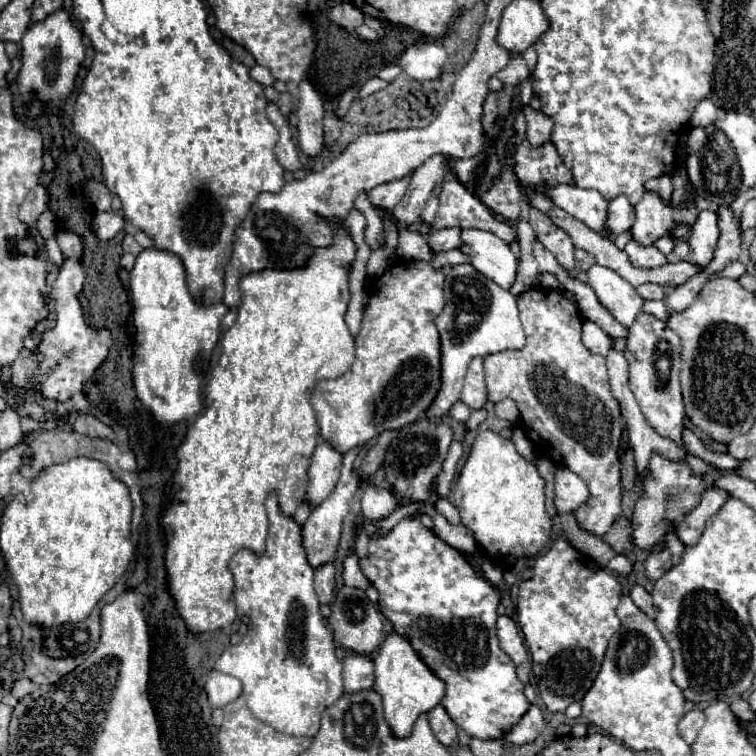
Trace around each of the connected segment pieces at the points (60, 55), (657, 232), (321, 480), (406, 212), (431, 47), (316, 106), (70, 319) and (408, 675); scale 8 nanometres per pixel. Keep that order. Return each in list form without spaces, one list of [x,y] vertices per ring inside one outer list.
[[[64,8],[56,10],[54,14],[46,16],[40,22],[30,24],[20,44],[22,44],[22,70],[18,74],[18,88],[24,100],[30,100],[30,92],[36,92],[36,98],[32,100],[32,108],[28,110],[28,114],[38,116],[42,102],[58,106],[62,98],[66,98],[72,92],[80,62],[84,60],[86,46],[82,44],[82,32],[70,20],[70,14]]]
[[[646,192],[644,198],[636,204],[634,214],[636,214],[636,220],[630,228],[632,240],[642,246],[650,246],[676,224],[682,224],[682,222],[694,224],[698,216],[698,206],[688,198],[680,208],[664,206],[656,192]]]
[[[328,440],[320,442],[314,450],[312,464],[308,470],[310,484],[308,484],[308,502],[312,506],[320,504],[336,486],[340,468],[342,468],[342,452],[338,452]]]
[[[436,154],[436,156],[428,158],[420,168],[414,170],[412,184],[410,184],[404,200],[400,200],[400,204],[396,204],[392,210],[398,230],[402,230],[404,226],[408,226],[420,218],[430,192],[434,190],[434,186],[438,182],[444,180],[444,164],[446,162],[448,162],[448,156]]]
[[[418,42],[410,46],[402,58],[400,66],[412,80],[434,80],[440,76],[446,62],[444,46],[436,42]]]
[[[304,78],[300,82],[300,104],[296,110],[298,116],[298,144],[306,156],[316,156],[322,152],[322,116],[324,116],[324,100],[314,84]]]
[[[64,260],[50,294],[58,314],[56,326],[42,336],[38,352],[34,354],[30,354],[28,350],[20,352],[20,356],[16,358],[16,364],[12,366],[12,384],[8,386],[38,388],[46,398],[54,398],[62,402],[74,396],[76,392],[80,392],[84,382],[90,380],[94,370],[104,362],[112,346],[112,336],[108,330],[102,330],[102,332],[92,330],[84,320],[84,312],[78,300],[78,294],[84,288],[84,278],[86,274],[80,262]]]
[[[398,632],[388,634],[382,648],[378,648],[378,652],[374,654],[374,664],[376,664],[374,690],[380,692],[380,696],[382,696],[386,720],[388,720],[394,736],[404,738],[412,732],[412,724],[416,722],[416,718],[422,712],[428,712],[436,704],[440,704],[440,700],[444,698],[446,684],[428,668],[428,664],[420,656],[420,652],[412,648],[410,640],[406,636],[400,636]]]

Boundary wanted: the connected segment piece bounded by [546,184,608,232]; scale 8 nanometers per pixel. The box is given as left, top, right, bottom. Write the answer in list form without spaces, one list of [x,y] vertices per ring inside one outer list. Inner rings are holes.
[[[556,184],[546,186],[548,198],[580,222],[584,222],[594,232],[606,230],[606,206],[608,202],[596,190],[584,190],[572,184]]]

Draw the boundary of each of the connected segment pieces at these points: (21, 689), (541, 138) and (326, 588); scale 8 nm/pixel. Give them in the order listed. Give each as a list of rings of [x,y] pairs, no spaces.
[[[22,678],[22,680],[18,680],[18,682],[14,684],[12,694],[14,694],[16,698],[24,698],[24,696],[26,696],[26,694],[30,694],[34,688],[36,688],[36,686],[34,686],[28,678]]]
[[[530,106],[524,108],[524,116],[528,122],[528,130],[526,130],[526,140],[532,146],[542,146],[546,142],[550,142],[550,132],[552,132],[552,120],[548,120],[548,116],[544,116],[542,112],[532,110]]]
[[[326,562],[316,568],[316,596],[320,604],[328,604],[334,600],[334,584],[336,584],[336,564]]]

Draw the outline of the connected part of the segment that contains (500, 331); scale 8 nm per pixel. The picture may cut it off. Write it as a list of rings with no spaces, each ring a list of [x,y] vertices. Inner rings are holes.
[[[458,264],[450,270],[446,276],[444,298],[446,306],[436,318],[442,342],[442,388],[440,396],[436,396],[436,404],[426,412],[430,420],[438,420],[448,414],[450,406],[460,398],[466,368],[474,356],[488,356],[524,346],[524,330],[518,320],[516,298],[490,278],[476,272],[472,264]]]

